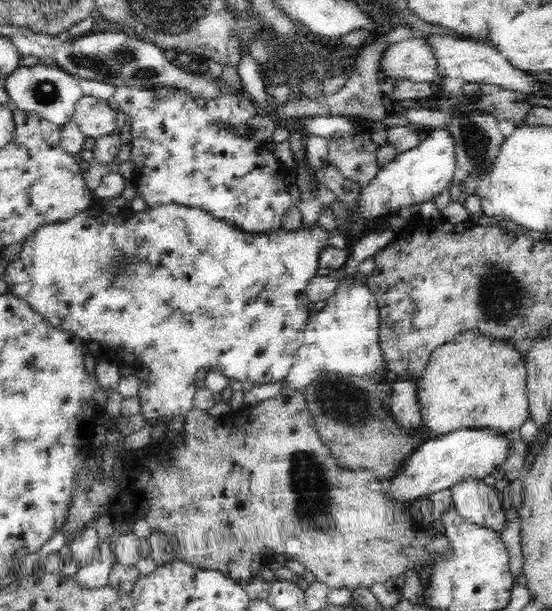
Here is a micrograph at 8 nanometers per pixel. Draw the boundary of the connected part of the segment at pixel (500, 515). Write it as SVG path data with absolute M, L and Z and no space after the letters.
M469 477L459 481L452 488L453 502L455 502L454 509L465 520L472 521L473 524L484 525L485 528L493 529L498 533L505 528L507 511L501 505L501 492L495 487L486 486L483 480Z

